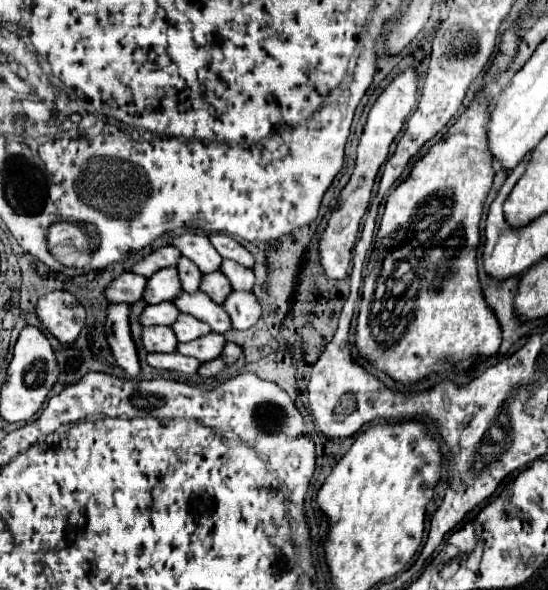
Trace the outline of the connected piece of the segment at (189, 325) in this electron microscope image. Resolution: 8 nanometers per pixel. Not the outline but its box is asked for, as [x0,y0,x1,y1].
[173,313,211,341]

